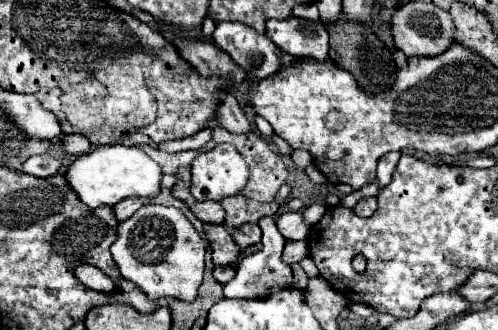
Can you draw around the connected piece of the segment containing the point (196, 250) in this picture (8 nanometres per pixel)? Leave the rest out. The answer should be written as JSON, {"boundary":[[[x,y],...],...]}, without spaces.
{"boundary":[[[144,205],[134,217],[118,225],[118,239],[110,249],[120,275],[140,287],[150,301],[174,297],[190,303],[198,297],[198,287],[204,275],[206,245],[192,223],[176,207]]]}

